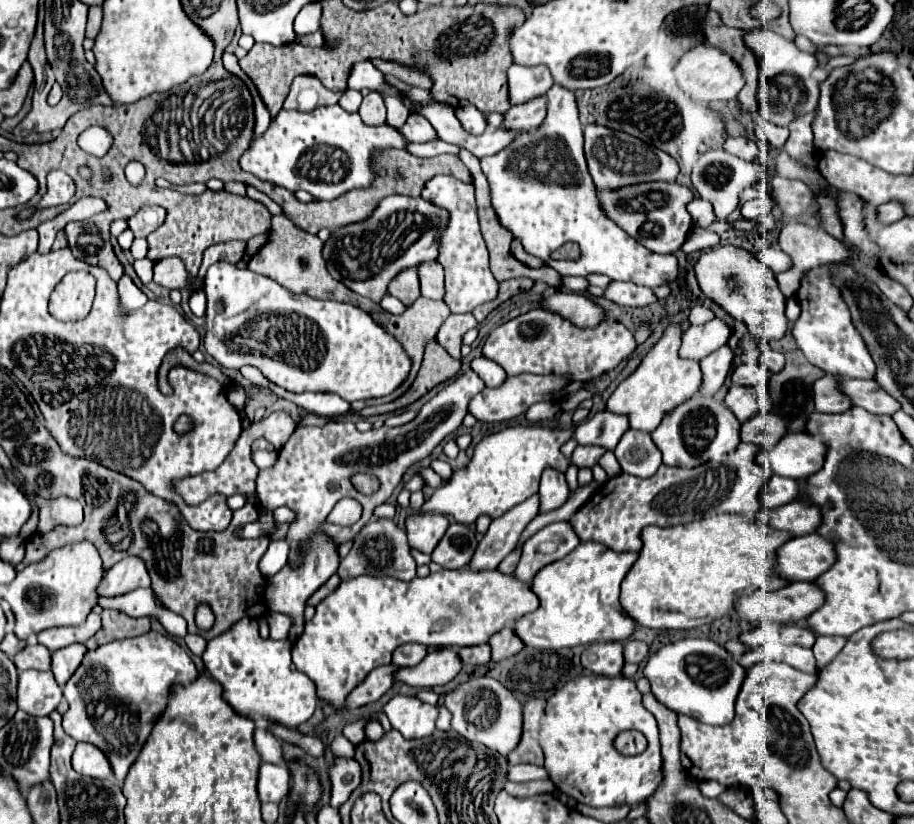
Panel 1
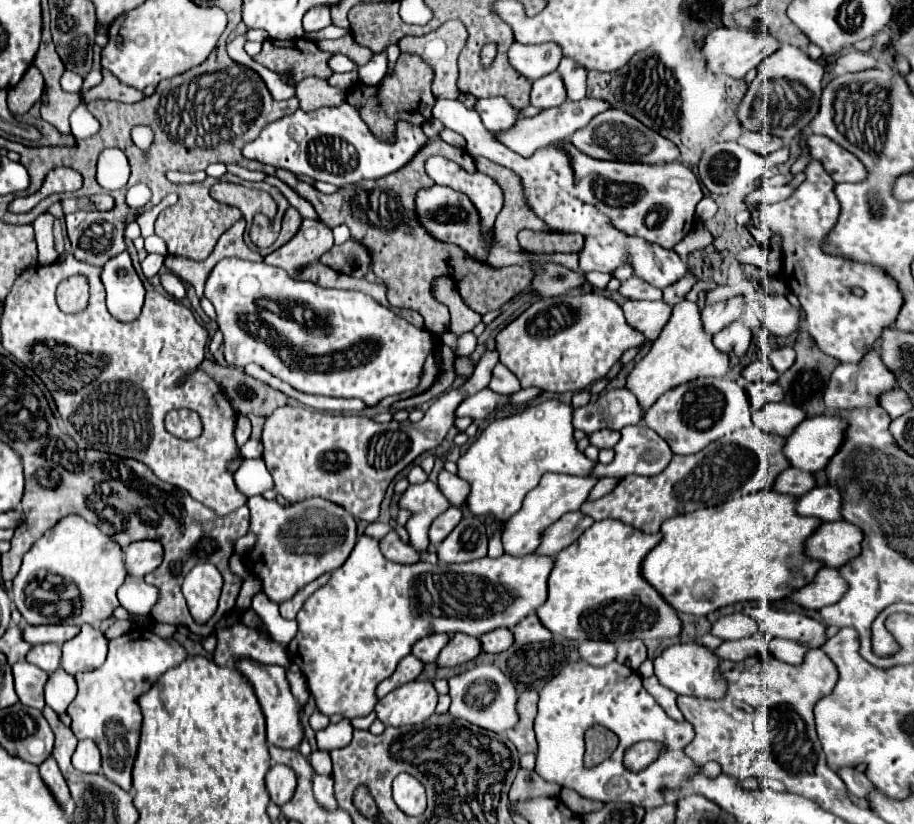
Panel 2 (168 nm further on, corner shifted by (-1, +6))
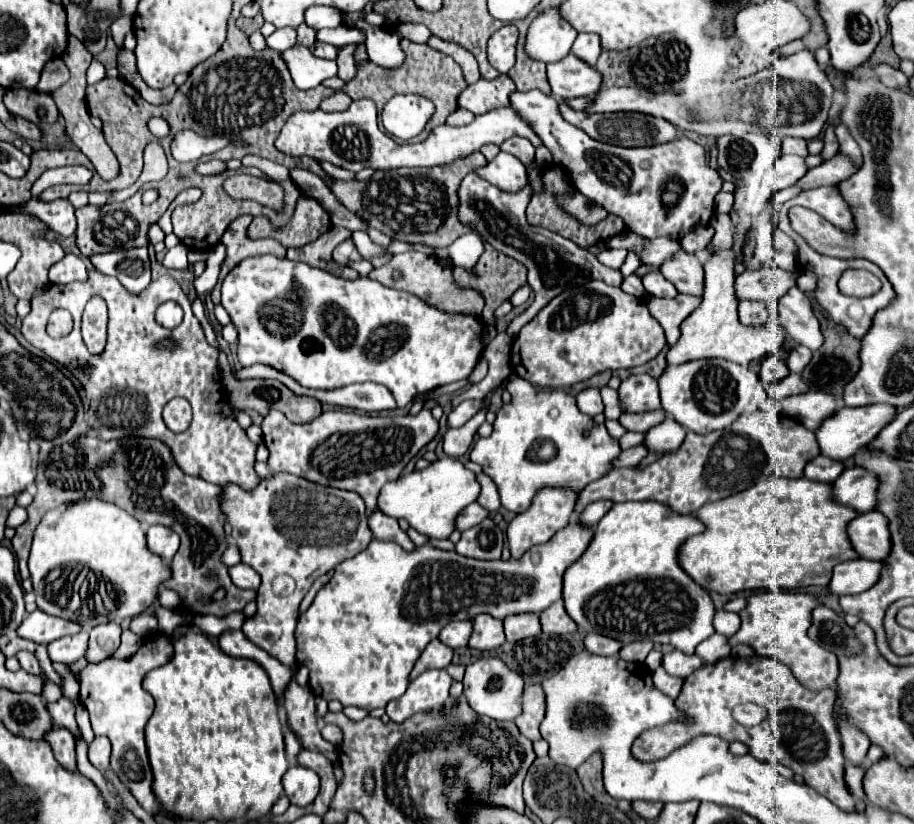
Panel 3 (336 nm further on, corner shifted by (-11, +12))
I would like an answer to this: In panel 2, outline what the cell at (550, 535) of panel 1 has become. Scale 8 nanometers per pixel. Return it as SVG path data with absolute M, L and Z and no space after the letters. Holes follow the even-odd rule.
M572 511L562 515L550 529L542 531L542 541L536 549L536 553L554 557L568 545L572 545L590 525L594 523L592 517L586 517L582 511Z

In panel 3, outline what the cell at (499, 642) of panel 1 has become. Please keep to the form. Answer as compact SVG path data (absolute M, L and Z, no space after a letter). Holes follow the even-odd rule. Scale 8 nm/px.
M562 599L552 603L552 607L540 613L540 623L542 631L548 635L564 635L564 633L574 633L578 629L576 623L570 619L570 615L564 611Z

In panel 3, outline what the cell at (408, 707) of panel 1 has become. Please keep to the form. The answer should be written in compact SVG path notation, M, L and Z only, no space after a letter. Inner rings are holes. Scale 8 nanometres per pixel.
M432 669L416 677L400 699L386 705L386 713L392 721L402 723L414 713L438 709L448 699L452 677L444 669Z

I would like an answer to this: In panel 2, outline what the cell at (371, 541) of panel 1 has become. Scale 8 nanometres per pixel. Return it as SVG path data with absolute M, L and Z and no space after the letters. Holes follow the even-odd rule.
M390 531L388 535L384 535L380 539L380 551L382 555L388 559L388 561L394 561L394 563L402 563L402 565L408 565L408 563L416 563L420 559L420 555L410 547L406 545L396 531Z

